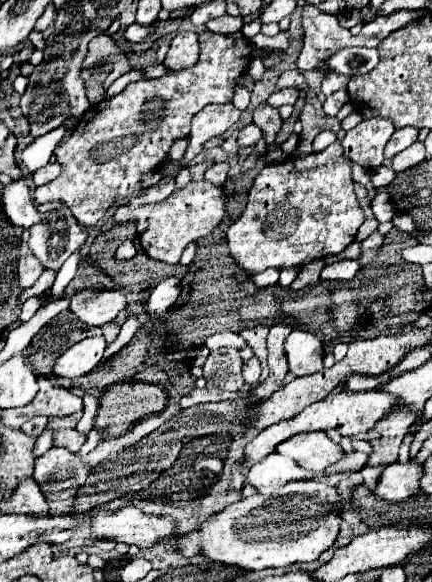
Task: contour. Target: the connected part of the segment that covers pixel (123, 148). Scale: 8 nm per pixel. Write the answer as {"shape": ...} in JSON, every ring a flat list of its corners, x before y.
{"shape":[[203,30,199,32,199,48,201,48,201,56,195,66,181,72,167,72,165,76,155,80,131,82,121,94,113,98,105,98,103,102,91,106,81,116,71,138,67,138,55,150,57,162,63,166,63,172,49,184,35,188,33,192,35,202,45,204,49,200,63,200,71,208,73,216,81,226,95,226,103,218,105,210,109,210,111,206,117,206,115,204,117,200,141,196,147,190,145,186,141,186,141,178,145,174,155,172,159,164,167,160,167,154,175,140,189,136,191,118,197,112,201,112,207,104,227,104,233,100,235,88,239,86,237,80,247,72,253,58,251,42,241,32,223,36,223,34]]}

